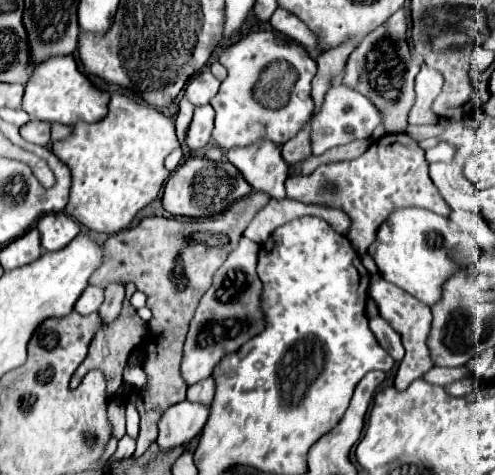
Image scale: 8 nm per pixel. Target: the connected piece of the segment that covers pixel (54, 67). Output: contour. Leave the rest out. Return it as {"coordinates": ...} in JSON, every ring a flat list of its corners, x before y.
{"coordinates":[[71,55,53,57,37,65,31,73,31,79,25,85,25,95,23,95,23,111,29,113,31,119,57,121,63,125,73,125,81,119,85,123,97,123,107,115,107,105,109,105,109,93,101,91,85,75,81,75]]}

